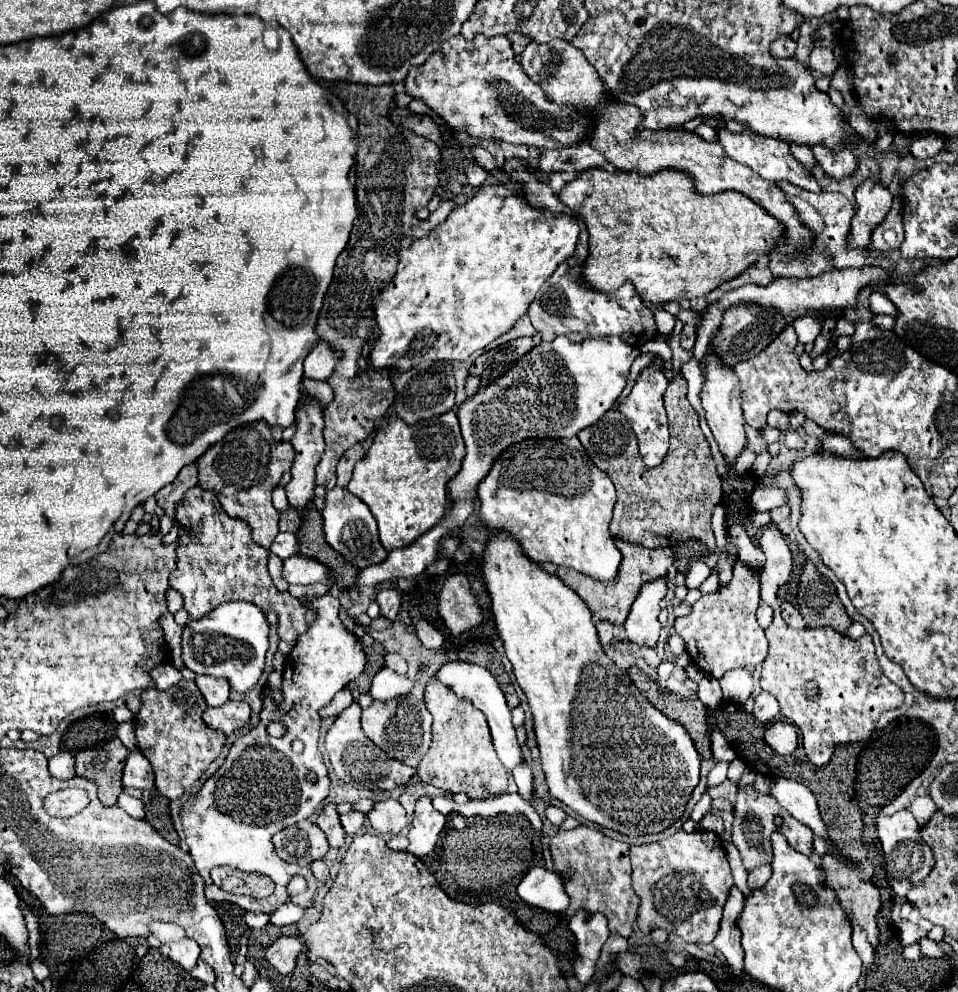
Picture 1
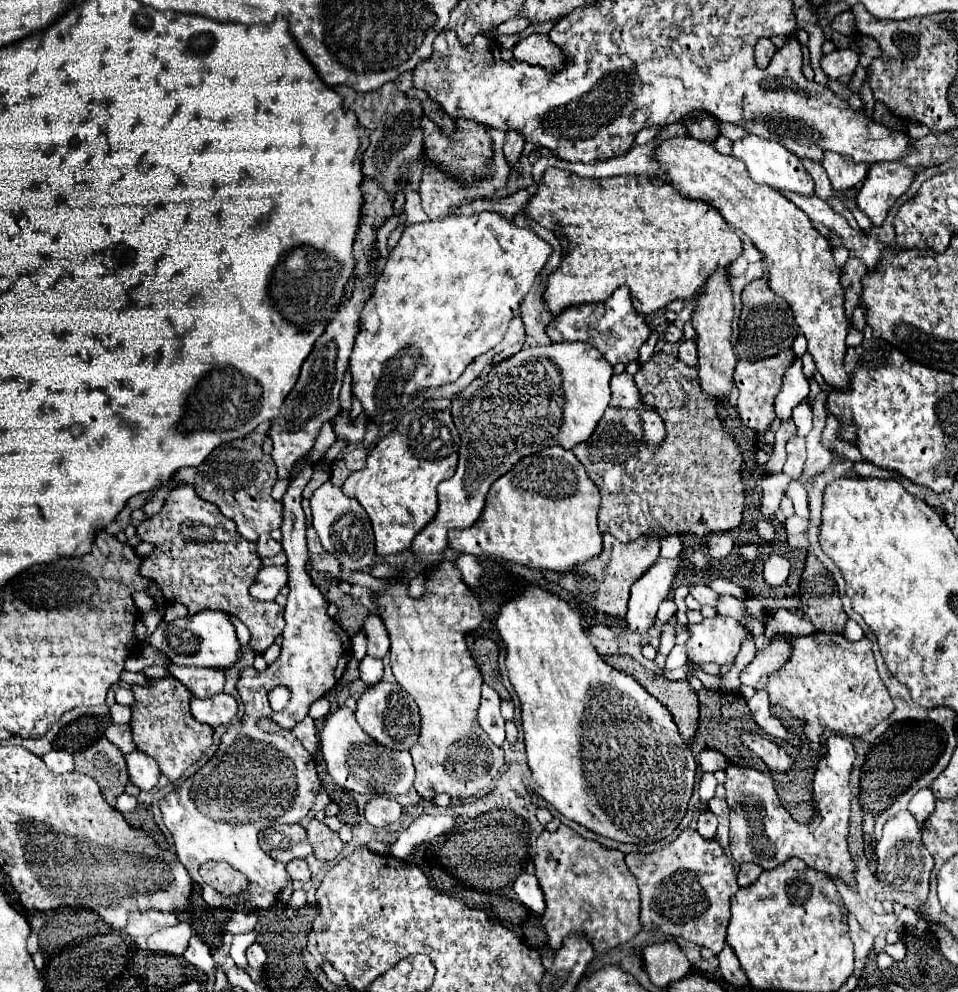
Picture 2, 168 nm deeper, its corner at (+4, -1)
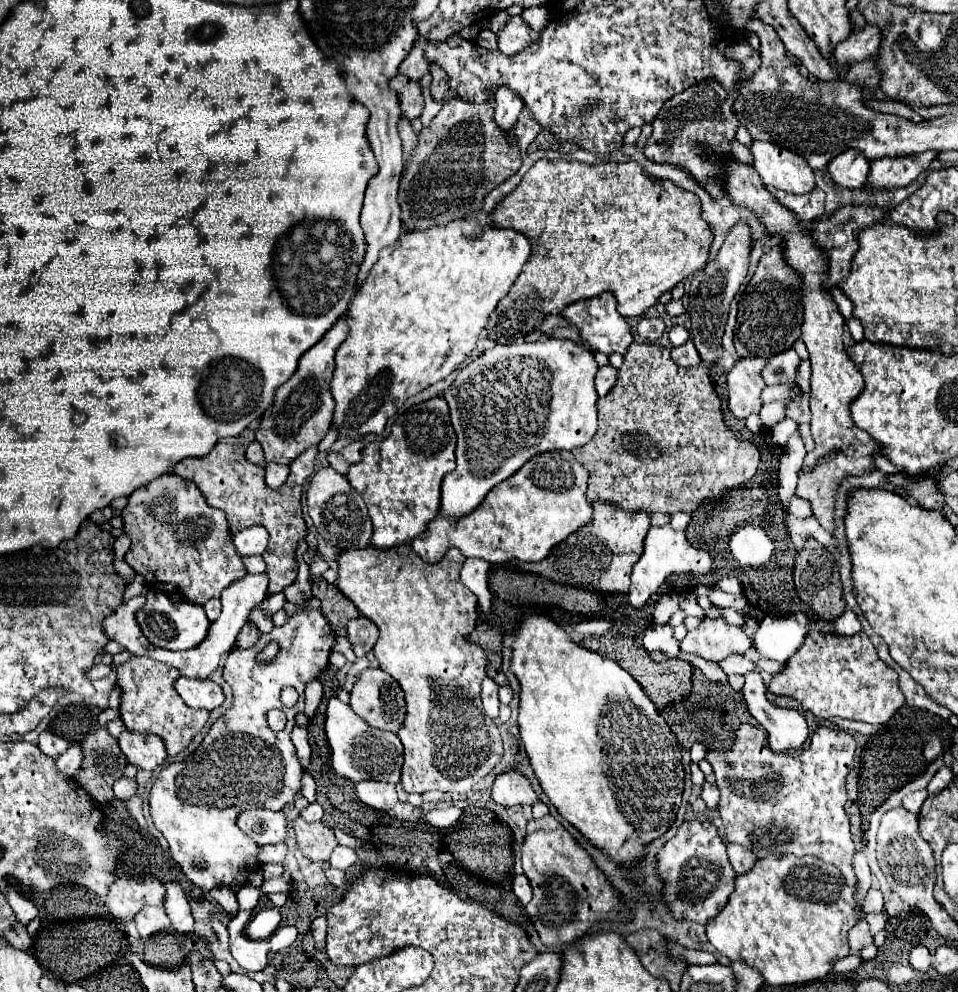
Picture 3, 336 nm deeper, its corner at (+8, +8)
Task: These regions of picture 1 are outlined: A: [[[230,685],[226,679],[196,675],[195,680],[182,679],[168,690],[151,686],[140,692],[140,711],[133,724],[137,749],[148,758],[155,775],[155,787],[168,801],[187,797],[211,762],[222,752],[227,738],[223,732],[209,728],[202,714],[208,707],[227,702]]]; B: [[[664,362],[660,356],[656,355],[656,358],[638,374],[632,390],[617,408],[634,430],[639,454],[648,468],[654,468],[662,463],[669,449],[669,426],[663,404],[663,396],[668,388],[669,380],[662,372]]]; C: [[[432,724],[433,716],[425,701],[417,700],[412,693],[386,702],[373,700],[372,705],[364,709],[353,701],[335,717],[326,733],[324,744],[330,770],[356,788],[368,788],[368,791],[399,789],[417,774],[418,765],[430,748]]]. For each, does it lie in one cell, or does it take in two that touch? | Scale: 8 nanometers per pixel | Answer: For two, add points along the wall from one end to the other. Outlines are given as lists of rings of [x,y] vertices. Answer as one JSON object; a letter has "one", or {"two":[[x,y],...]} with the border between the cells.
{"A":{"two":[[195,680],[194,683],[208,706]]},"B":"one","C":{"two":[[362,709],[360,713],[360,727],[363,733],[387,755],[416,769]]}}

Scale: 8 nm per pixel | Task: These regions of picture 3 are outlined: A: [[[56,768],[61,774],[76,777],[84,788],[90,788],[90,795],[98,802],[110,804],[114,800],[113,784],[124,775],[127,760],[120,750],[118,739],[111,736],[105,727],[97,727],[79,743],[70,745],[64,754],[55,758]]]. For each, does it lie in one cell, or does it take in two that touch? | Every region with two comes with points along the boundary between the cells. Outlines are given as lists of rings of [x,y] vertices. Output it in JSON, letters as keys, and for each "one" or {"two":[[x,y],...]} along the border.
{"A":{"two":[[79,743],[82,759],[75,776]]}}

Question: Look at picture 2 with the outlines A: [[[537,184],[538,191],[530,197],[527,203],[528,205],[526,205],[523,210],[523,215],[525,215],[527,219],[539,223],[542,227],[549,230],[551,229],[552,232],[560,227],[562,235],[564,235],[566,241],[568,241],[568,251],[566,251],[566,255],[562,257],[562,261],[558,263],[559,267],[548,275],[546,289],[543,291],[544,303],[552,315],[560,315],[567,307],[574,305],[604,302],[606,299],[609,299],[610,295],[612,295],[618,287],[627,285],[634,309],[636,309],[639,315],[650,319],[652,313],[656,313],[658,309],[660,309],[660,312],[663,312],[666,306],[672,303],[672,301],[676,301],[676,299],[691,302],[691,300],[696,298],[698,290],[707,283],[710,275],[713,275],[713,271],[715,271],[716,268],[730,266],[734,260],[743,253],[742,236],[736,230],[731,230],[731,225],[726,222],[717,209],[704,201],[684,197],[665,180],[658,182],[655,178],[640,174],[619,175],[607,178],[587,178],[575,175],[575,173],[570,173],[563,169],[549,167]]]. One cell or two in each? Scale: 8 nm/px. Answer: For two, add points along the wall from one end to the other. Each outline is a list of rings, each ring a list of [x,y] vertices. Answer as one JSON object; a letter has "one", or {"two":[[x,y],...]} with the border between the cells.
{"A":"one"}

